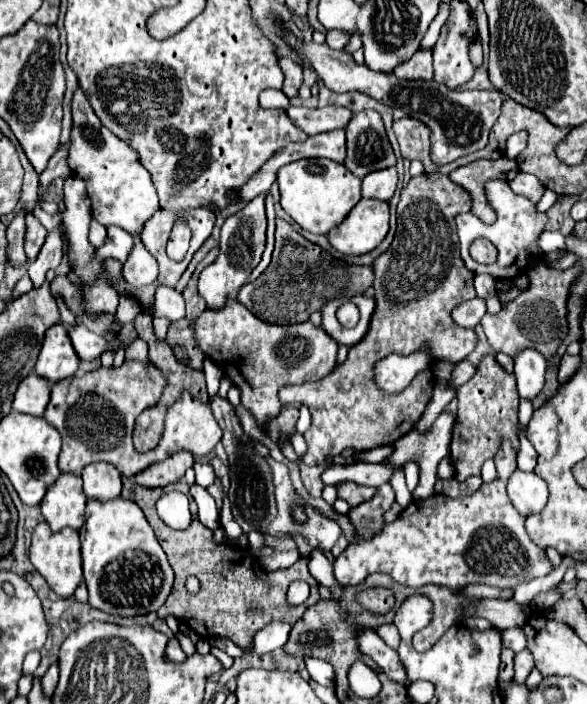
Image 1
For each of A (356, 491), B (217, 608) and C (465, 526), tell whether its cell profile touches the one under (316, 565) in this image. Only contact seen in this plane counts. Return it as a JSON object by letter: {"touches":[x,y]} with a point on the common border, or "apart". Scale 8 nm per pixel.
{"A":"apart","B":{"touches":[311,572]},"C":{"touches":[335,576]}}

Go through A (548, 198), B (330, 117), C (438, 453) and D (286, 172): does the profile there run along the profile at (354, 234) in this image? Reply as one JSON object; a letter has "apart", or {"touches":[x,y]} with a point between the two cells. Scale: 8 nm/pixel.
{"A":"apart","B":"apart","C":"apart","D":{"touches":[345,216]}}

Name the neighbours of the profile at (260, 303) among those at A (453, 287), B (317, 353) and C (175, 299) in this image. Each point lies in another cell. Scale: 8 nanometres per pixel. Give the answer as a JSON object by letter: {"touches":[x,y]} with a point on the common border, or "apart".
{"A":{"touches":[373,275]},"B":{"touches":[268,321]},"C":"apart"}

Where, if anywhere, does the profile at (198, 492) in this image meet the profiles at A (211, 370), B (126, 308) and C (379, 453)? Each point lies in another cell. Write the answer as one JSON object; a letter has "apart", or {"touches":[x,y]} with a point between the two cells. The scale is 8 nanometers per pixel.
{"A":"apart","B":"apart","C":"apart"}

